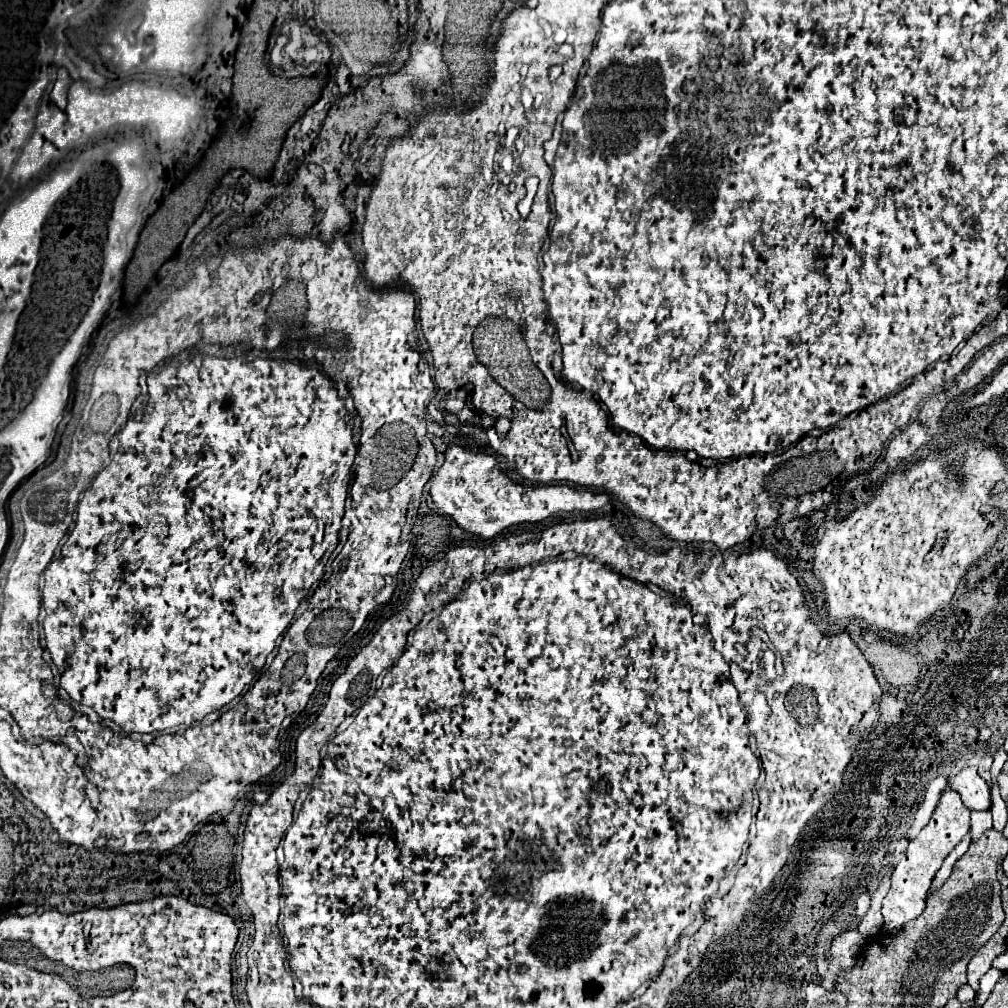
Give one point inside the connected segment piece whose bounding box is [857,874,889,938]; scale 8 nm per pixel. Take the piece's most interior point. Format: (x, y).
(873, 922)

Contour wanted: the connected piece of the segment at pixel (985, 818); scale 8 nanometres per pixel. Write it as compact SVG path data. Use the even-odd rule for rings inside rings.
M985 810L985 812L971 812L971 832L973 834L977 834L977 832L985 834L987 830L991 830L991 812L989 810Z

